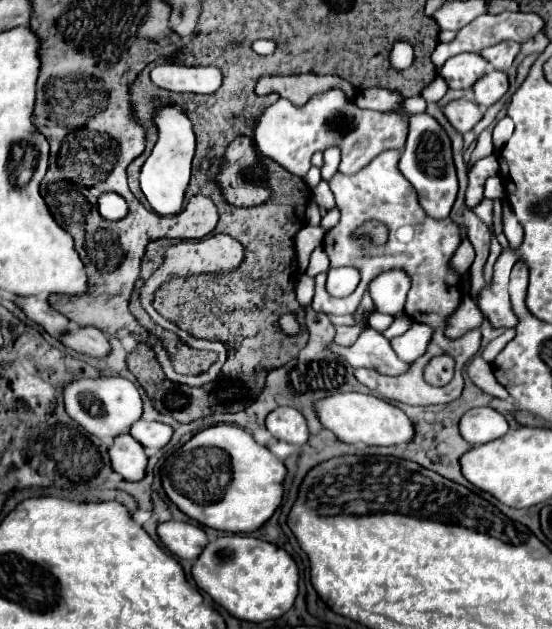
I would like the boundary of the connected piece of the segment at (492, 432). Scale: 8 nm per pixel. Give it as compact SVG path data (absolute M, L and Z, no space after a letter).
M475 407L461 417L459 431L471 445L483 445L503 437L509 431L509 423L499 411L491 407Z

